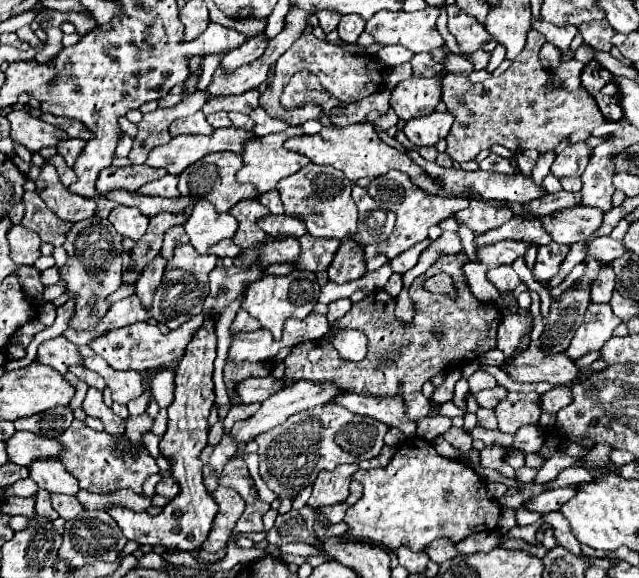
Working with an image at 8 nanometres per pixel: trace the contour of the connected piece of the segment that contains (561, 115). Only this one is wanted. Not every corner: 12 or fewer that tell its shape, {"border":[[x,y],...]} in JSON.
{"border":[[531,30],[511,68],[447,72],[447,154],[555,150],[605,122],[587,90],[547,90]]}

